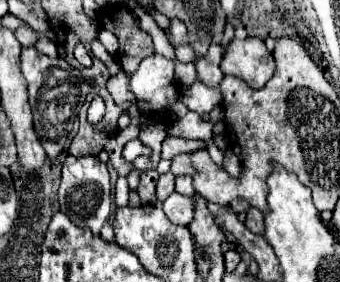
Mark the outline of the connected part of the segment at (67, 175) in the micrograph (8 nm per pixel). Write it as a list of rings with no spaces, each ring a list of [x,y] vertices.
[[[96,156],[66,158],[62,166],[62,182],[58,190],[60,212],[64,212],[78,228],[88,228],[94,236],[100,236],[102,226],[110,220],[112,214],[112,194],[110,194],[110,176],[106,164],[96,160]]]

